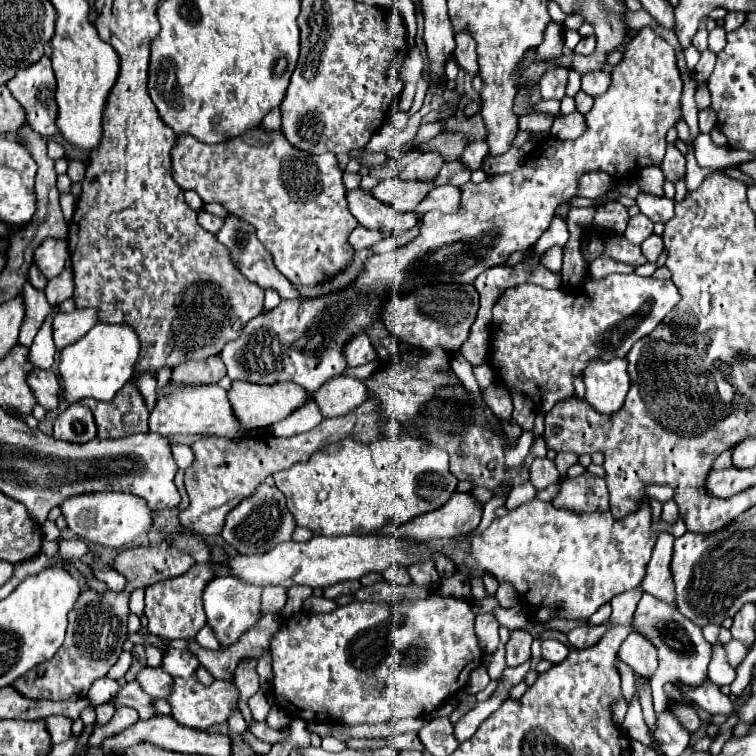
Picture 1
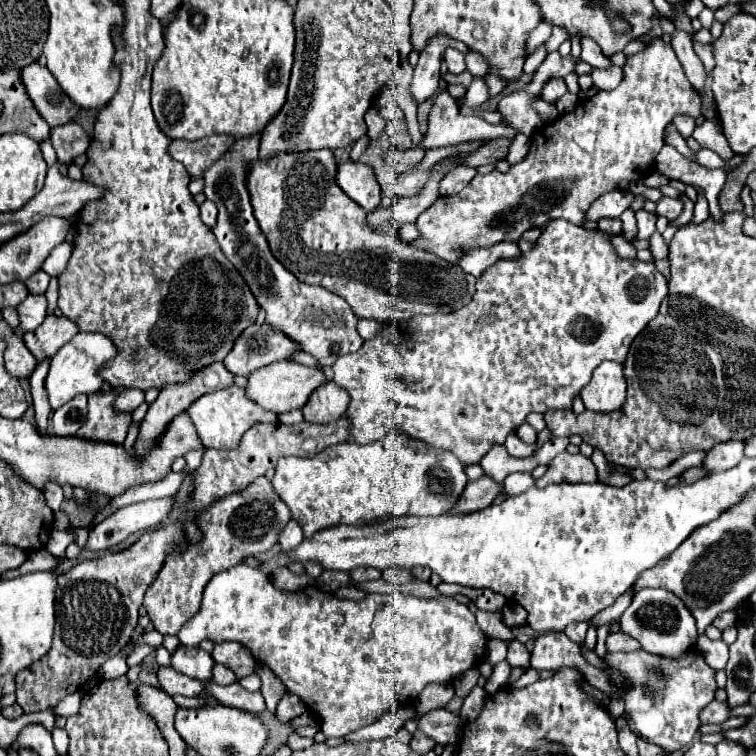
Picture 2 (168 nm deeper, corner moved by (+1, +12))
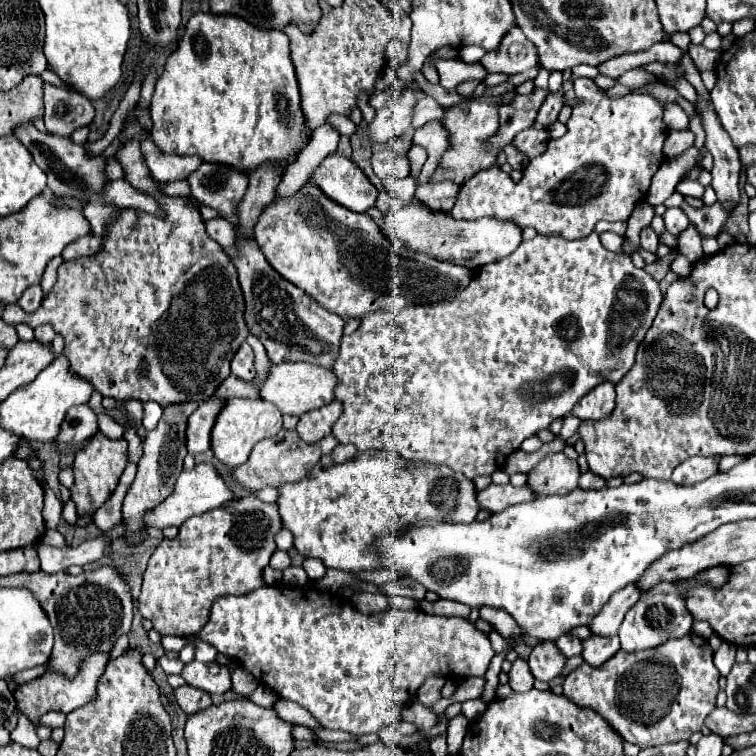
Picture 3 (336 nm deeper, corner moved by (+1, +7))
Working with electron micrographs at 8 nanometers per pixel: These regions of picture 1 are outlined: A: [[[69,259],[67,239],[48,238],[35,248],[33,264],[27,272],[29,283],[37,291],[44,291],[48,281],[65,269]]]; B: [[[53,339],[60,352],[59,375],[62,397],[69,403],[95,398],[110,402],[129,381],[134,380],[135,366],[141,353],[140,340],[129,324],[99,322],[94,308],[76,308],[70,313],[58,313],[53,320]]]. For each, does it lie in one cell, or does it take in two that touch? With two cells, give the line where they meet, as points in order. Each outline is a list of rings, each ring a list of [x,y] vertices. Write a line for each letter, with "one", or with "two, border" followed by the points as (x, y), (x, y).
A: two, border (33, 263), (39, 271), (48, 280)
B: two, border (98, 322), (76, 341), (69, 343), (60, 350)

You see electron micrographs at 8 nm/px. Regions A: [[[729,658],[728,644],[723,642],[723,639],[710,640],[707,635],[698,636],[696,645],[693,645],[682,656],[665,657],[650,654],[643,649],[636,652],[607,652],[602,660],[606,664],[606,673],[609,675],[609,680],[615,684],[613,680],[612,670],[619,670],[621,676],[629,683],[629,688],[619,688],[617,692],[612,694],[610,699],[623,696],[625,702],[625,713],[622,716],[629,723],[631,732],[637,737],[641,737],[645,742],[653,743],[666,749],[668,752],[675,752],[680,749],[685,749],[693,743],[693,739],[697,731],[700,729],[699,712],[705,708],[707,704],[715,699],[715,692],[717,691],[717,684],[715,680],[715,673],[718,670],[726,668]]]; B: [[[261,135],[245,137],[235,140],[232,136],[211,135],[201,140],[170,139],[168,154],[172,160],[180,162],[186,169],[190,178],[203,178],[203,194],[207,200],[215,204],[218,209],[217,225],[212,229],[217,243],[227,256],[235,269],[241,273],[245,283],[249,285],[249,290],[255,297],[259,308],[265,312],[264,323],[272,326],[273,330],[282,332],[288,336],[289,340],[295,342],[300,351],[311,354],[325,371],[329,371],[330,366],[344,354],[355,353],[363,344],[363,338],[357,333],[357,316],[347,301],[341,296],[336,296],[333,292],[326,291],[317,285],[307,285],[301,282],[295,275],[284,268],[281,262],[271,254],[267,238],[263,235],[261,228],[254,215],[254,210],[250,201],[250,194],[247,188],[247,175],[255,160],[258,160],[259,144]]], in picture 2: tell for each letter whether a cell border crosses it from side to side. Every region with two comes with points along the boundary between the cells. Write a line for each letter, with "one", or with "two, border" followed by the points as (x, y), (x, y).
A: two, border (696, 645), (695, 648), (705, 661), (716, 670)
B: two, border (235, 140), (203, 173), (203, 177)

